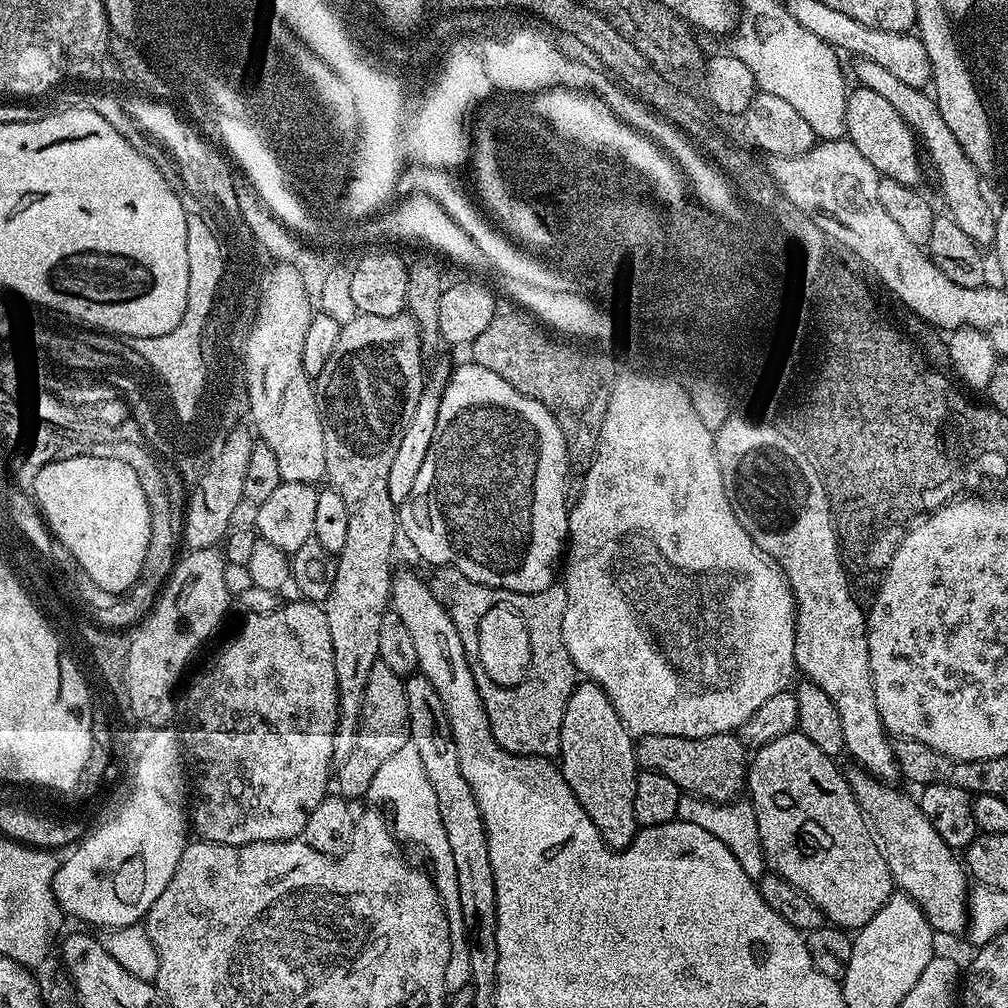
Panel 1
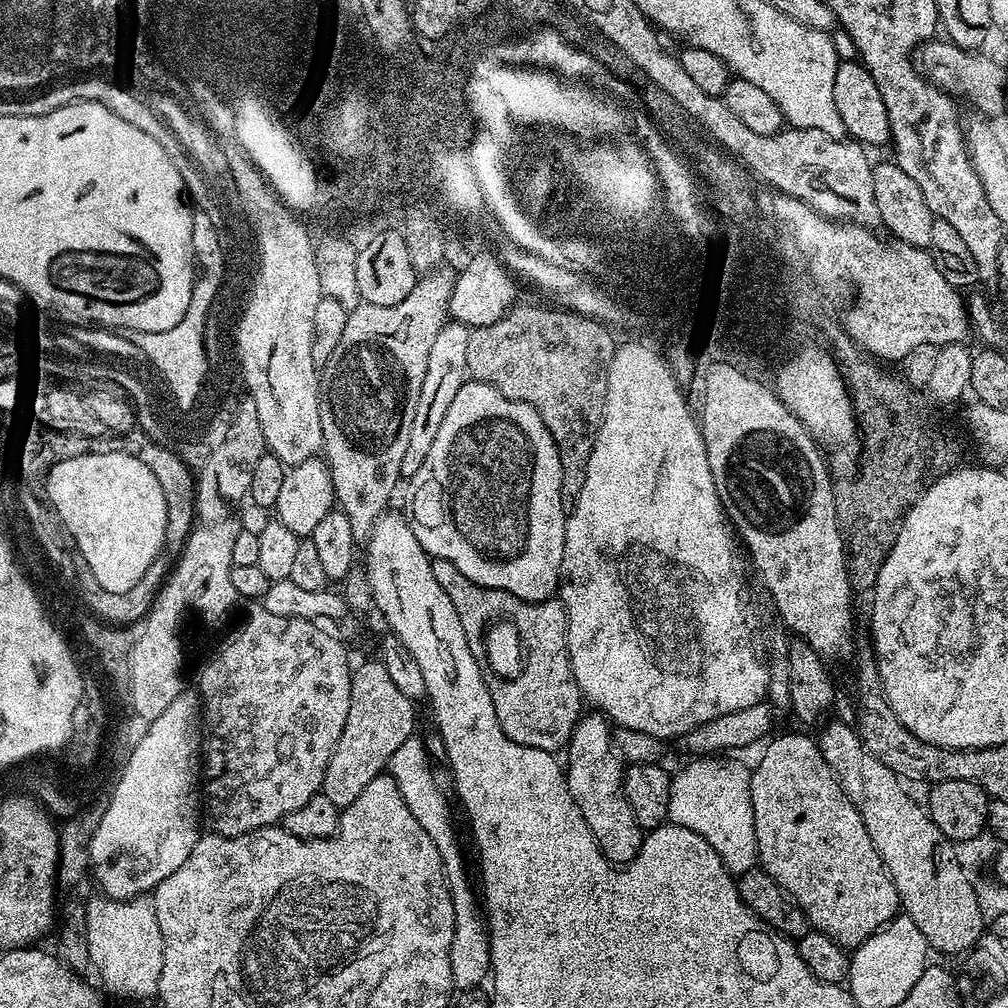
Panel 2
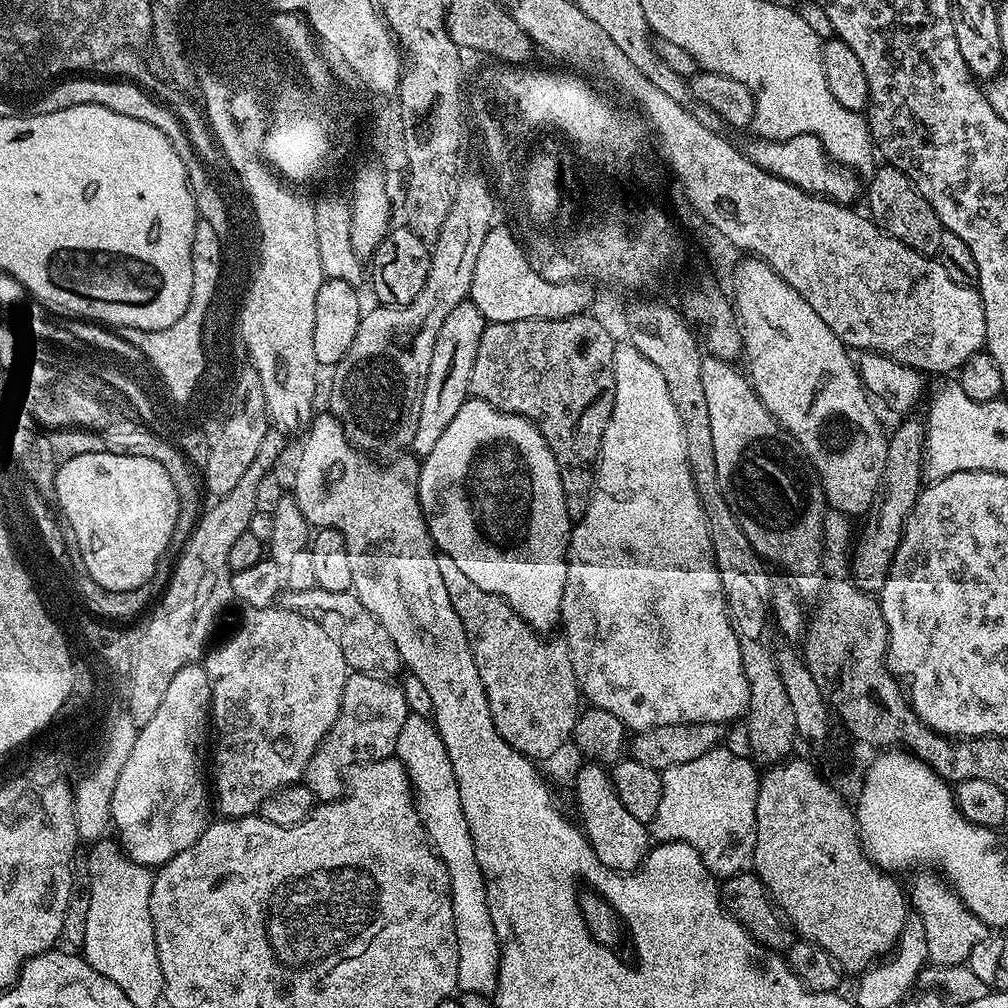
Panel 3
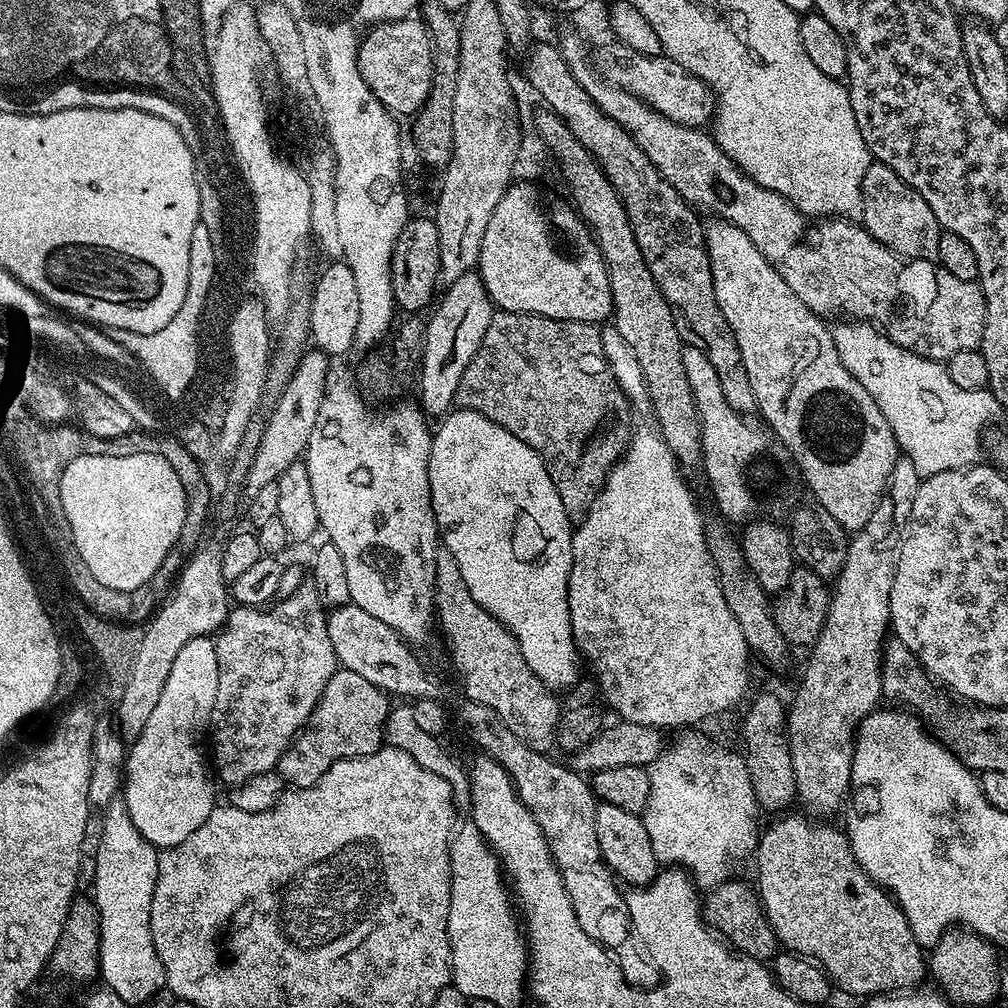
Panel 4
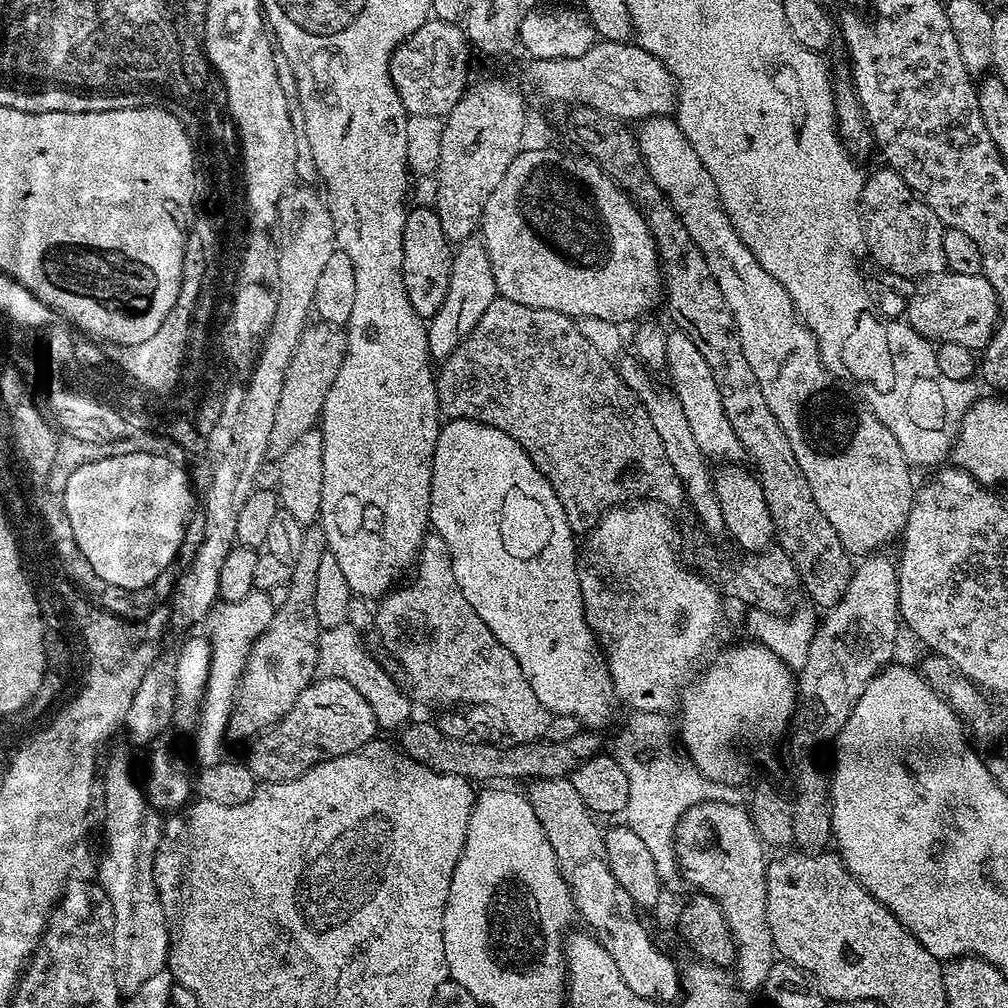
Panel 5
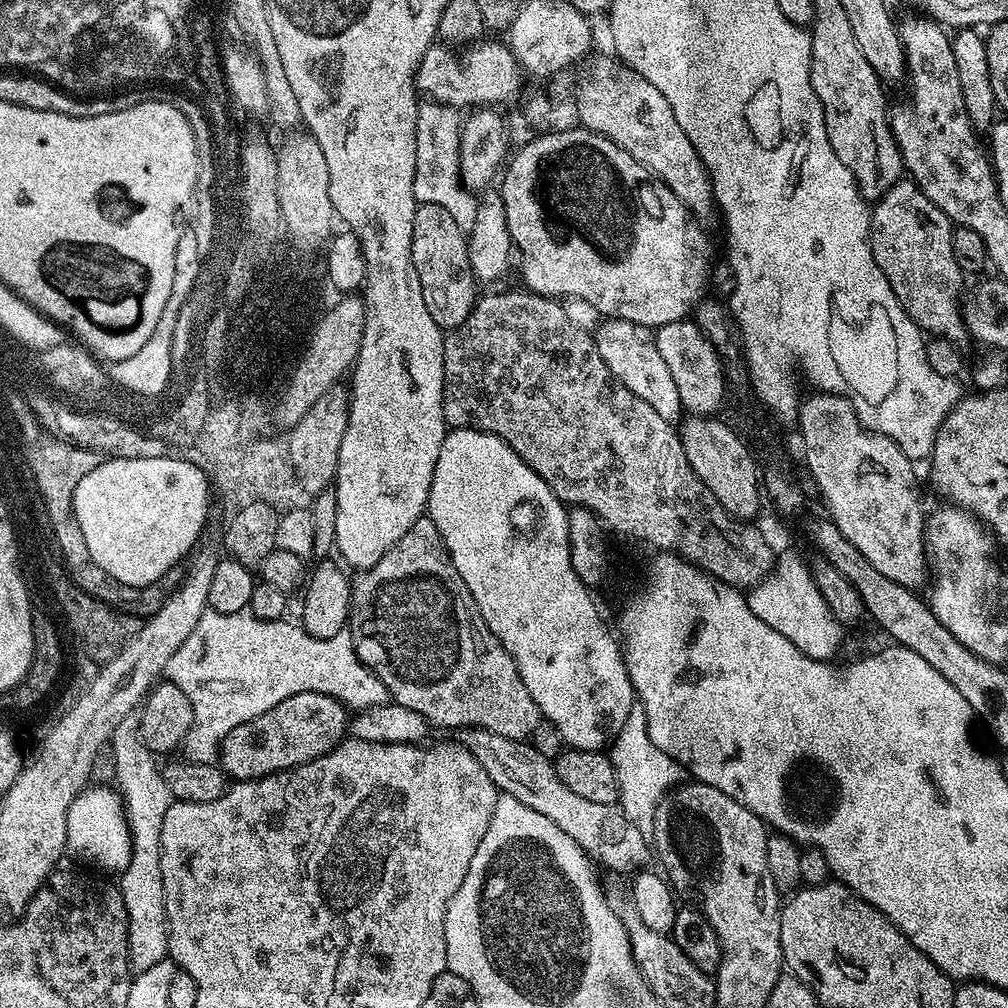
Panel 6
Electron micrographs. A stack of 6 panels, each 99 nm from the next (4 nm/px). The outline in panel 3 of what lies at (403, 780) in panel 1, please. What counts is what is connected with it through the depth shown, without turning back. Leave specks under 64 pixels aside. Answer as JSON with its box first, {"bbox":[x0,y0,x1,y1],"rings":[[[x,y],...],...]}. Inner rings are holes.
{"bbox":[395,715,500,996],"rings":[[[408,715],[398,730],[395,759],[406,770],[412,783],[416,809],[424,824],[428,842],[450,874],[450,890],[454,906],[454,930],[458,938],[458,982],[460,992],[477,992],[483,996],[495,993],[496,979],[500,973],[500,945],[496,943],[494,926],[486,906],[484,879],[474,858],[474,842],[462,814],[462,802],[458,798],[458,782],[450,766],[448,752],[440,741],[435,723],[426,716]]]}

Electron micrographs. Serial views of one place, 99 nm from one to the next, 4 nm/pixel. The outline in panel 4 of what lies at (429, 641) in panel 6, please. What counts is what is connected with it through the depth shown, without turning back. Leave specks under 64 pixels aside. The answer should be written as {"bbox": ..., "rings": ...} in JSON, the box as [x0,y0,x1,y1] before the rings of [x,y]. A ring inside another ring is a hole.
{"bbox":[436,546,562,753],"rings":[[[443,546],[436,549],[436,619],[439,631],[440,628],[444,631],[452,664],[464,679],[463,695],[469,700],[477,700],[480,704],[490,706],[507,724],[508,729],[522,742],[526,742],[526,746],[547,753],[548,744],[550,748],[556,738],[556,727],[560,724],[562,704],[556,701],[557,693],[545,688],[534,670],[526,666],[526,658],[522,658],[522,650],[514,634],[508,632],[508,627],[498,622],[498,618],[490,615],[485,608],[478,606],[478,602],[474,602],[470,590],[466,590],[466,582],[462,582],[462,574],[458,570],[458,562],[454,562],[454,554],[450,554],[450,550]]]}

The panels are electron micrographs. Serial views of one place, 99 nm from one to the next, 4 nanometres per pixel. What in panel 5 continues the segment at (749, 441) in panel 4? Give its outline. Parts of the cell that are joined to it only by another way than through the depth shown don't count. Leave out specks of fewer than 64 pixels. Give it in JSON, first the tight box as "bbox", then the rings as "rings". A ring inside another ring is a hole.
{"bbox":[666,331,745,462],"rings":[[[669,331],[666,335],[666,373],[672,381],[672,392],[682,402],[682,414],[686,414],[686,422],[694,439],[703,450],[705,456],[716,462],[736,462],[739,456],[745,455],[744,447],[738,442],[734,430],[730,426],[730,418],[726,418],[726,410],[722,410],[722,397],[718,394],[718,386],[714,386],[714,377],[710,374],[710,366],[706,366],[706,358],[694,346],[694,342],[684,332]]]}

